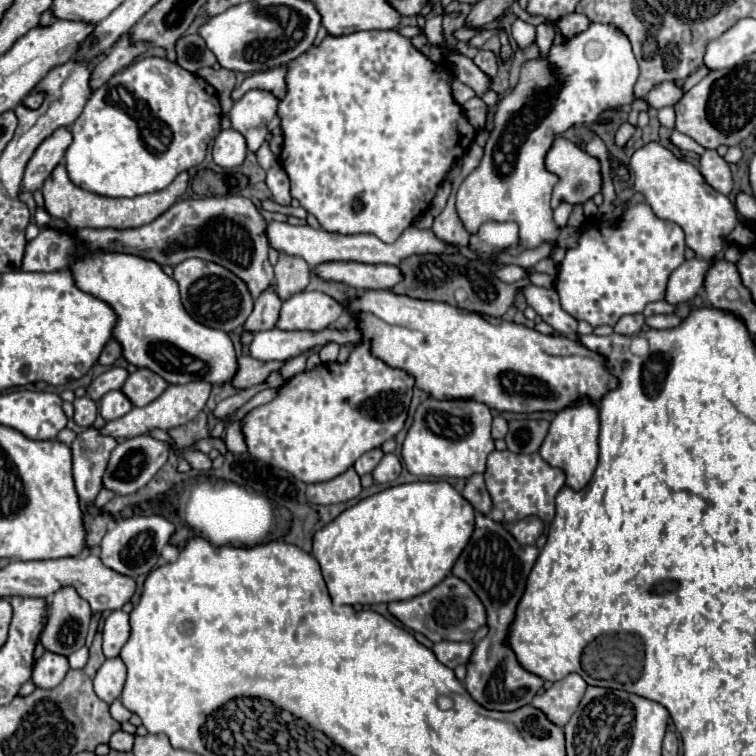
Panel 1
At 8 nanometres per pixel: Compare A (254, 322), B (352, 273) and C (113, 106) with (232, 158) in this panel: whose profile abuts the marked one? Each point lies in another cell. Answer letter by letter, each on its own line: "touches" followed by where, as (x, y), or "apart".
A: apart
B: apart
C: touches (215, 137)

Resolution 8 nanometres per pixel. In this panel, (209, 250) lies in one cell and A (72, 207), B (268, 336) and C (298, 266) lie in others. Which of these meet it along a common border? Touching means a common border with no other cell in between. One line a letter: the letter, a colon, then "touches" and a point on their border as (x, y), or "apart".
A: touches (129, 227)
B: apart
C: touches (273, 276)

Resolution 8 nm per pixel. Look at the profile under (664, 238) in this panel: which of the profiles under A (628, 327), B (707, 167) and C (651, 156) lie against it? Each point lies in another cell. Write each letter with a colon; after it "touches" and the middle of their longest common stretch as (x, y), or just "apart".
A: touches (626, 315)
B: apart
C: touches (667, 220)

